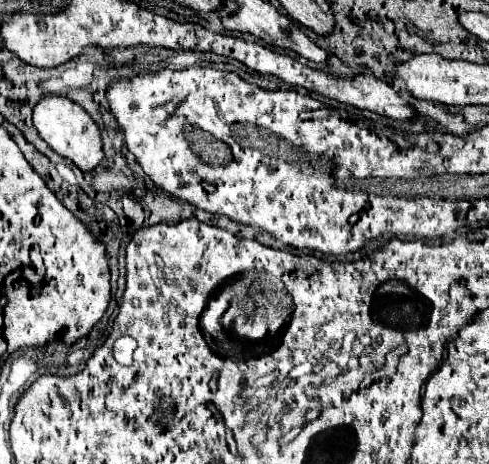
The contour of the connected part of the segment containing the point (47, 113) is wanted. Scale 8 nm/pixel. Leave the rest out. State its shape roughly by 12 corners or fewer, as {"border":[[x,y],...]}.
{"border":[[61,95],[33,109],[41,139],[81,171],[103,159],[99,127]]}

